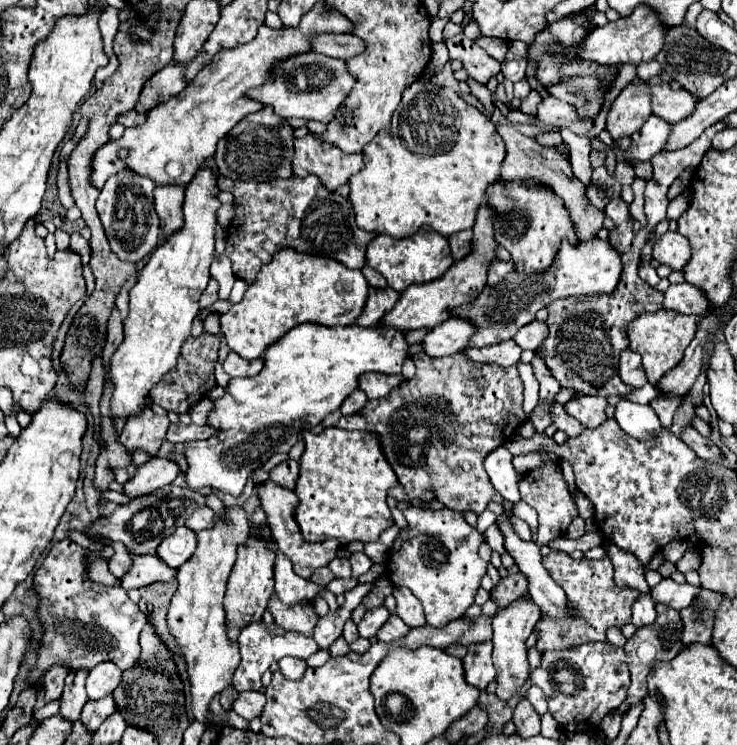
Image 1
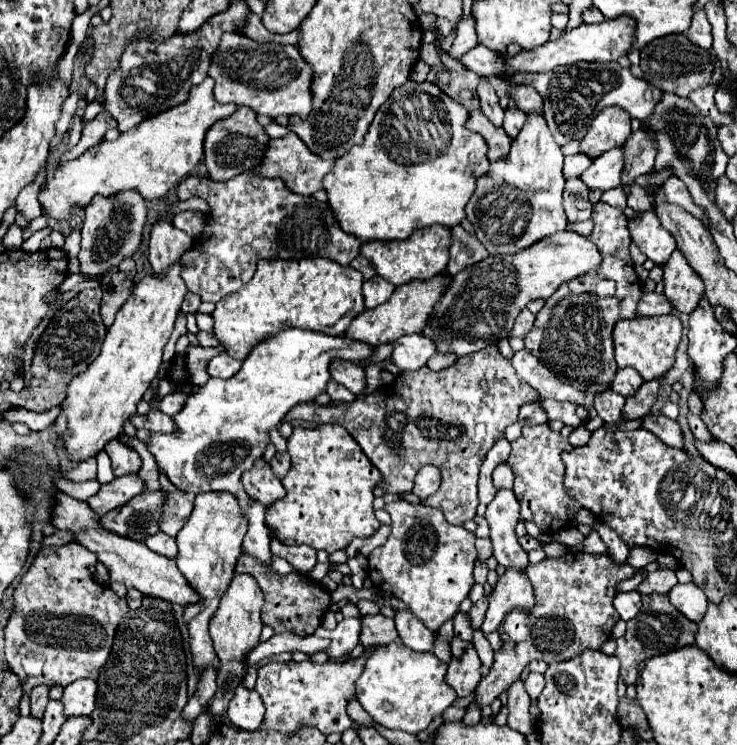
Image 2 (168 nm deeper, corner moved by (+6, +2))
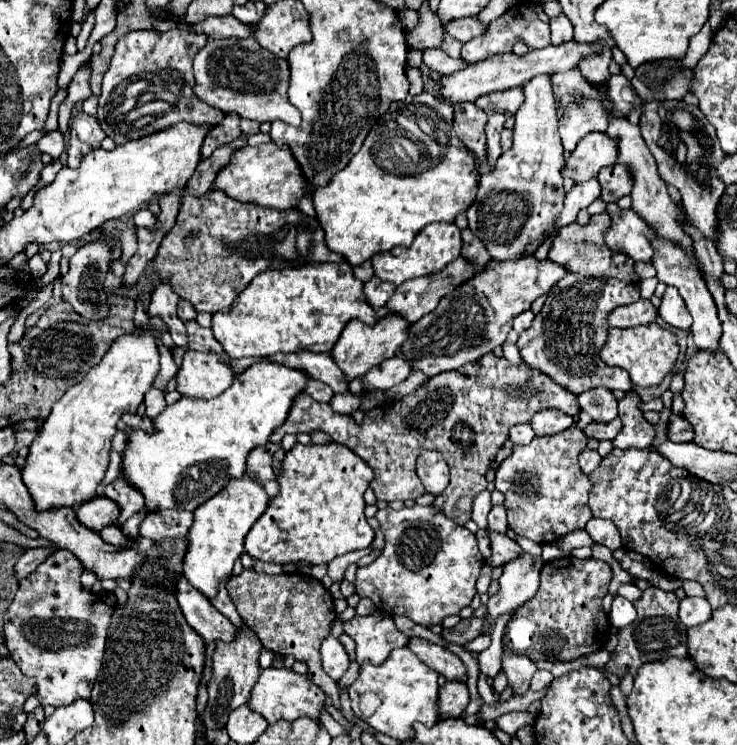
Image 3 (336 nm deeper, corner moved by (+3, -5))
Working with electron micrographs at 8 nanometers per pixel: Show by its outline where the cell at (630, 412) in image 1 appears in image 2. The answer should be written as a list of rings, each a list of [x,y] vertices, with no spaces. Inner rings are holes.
[[[602,391],[594,397],[594,409],[604,423],[622,423],[624,397],[614,391]]]

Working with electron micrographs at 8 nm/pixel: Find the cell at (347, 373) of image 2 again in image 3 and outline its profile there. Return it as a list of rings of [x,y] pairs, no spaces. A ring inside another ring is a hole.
[[[293,352],[293,354],[279,354],[273,358],[265,360],[275,360],[281,364],[287,364],[289,368],[303,368],[313,380],[321,380],[333,388],[333,392],[339,394],[349,394],[349,382],[343,376],[343,370],[335,364],[329,352]]]

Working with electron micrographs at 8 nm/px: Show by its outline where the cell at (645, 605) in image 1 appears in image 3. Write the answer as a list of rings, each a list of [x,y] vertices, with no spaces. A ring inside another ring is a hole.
[[[615,596],[609,616],[611,616],[611,624],[615,628],[625,628],[627,624],[631,624],[635,620],[637,612],[635,612],[635,606],[629,600],[625,600],[621,596]]]

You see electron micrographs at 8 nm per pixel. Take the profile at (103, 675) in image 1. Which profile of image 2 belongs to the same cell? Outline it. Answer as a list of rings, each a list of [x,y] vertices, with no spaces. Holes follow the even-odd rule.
[[[80,679],[64,689],[62,695],[64,717],[88,717],[96,707],[96,681]]]

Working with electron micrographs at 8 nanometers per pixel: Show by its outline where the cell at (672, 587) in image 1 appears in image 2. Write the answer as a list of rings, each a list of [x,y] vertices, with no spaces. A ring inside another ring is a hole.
[[[694,583],[676,585],[668,595],[670,595],[670,603],[672,603],[682,615],[686,615],[690,621],[698,623],[698,621],[704,617],[708,599],[706,599],[704,591],[700,591]]]

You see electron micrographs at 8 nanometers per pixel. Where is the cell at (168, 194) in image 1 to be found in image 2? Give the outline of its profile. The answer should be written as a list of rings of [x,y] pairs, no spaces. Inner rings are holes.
[[[160,217],[150,235],[150,267],[156,277],[164,275],[170,265],[174,265],[184,251],[192,247],[192,237],[176,229],[168,217]]]

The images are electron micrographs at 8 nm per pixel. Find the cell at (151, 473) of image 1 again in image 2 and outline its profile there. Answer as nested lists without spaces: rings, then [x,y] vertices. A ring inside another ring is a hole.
[[[136,473],[134,475],[124,475],[120,479],[114,479],[114,481],[102,485],[100,491],[94,497],[90,497],[86,503],[94,513],[104,515],[104,513],[128,503],[142,489],[144,489],[144,483]]]

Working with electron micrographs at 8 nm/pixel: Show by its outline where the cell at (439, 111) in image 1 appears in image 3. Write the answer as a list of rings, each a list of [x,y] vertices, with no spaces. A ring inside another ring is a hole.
[[[421,92],[419,96],[407,96],[389,106],[389,110],[371,128],[361,150],[351,158],[351,162],[337,172],[329,184],[317,188],[313,204],[317,218],[327,232],[327,246],[333,252],[347,256],[351,266],[359,266],[377,252],[395,246],[409,246],[427,224],[455,222],[455,218],[473,204],[477,190],[477,162],[473,152],[465,148],[453,132],[453,106],[437,100],[429,92]]]

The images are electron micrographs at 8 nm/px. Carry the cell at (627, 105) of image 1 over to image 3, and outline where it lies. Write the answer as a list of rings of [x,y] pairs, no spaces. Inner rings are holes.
[[[605,132],[587,134],[565,162],[563,176],[575,182],[585,182],[599,174],[607,164],[615,164],[619,154],[619,140],[607,136]]]

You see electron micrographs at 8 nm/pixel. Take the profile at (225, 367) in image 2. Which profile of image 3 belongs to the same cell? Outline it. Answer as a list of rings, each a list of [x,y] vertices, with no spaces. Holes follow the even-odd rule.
[[[187,350],[177,374],[177,390],[191,398],[213,398],[225,392],[233,380],[233,370],[215,352]]]

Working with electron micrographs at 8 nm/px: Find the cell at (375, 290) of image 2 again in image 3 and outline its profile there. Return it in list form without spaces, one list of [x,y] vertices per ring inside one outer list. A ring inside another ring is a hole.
[[[373,276],[365,284],[365,298],[375,312],[387,304],[387,300],[393,296],[393,292],[395,292],[395,284],[387,284],[387,282],[379,280],[377,276]]]

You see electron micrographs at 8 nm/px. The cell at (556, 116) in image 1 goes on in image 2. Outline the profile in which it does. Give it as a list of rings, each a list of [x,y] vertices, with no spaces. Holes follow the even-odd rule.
[[[512,85],[508,87],[508,97],[512,97],[516,101],[516,107],[524,113],[530,111],[540,111],[544,107],[544,101],[540,99],[538,91],[534,87],[526,87],[526,85]]]

